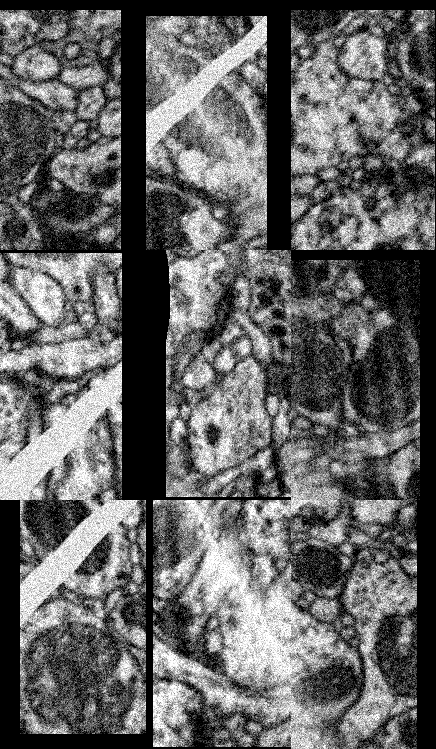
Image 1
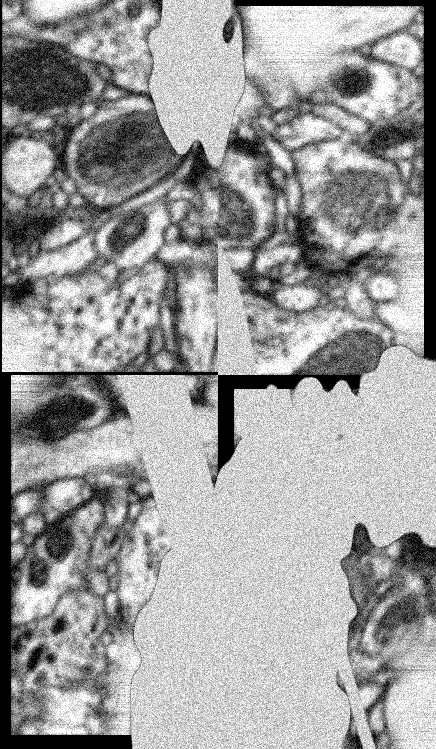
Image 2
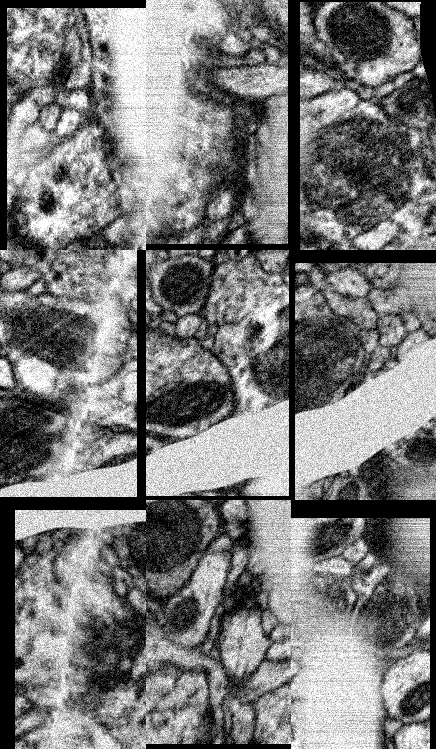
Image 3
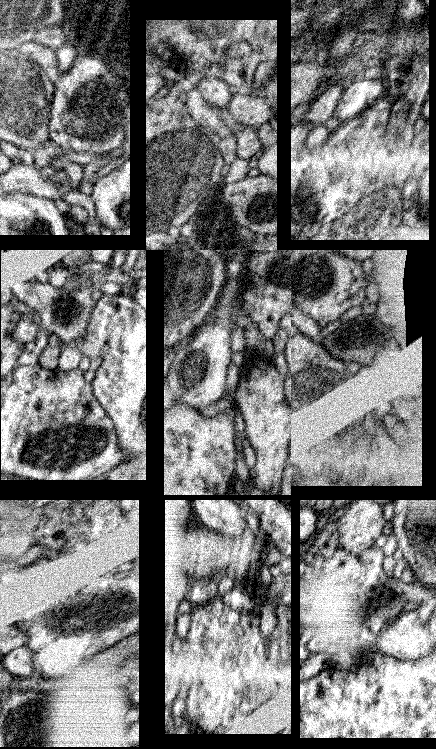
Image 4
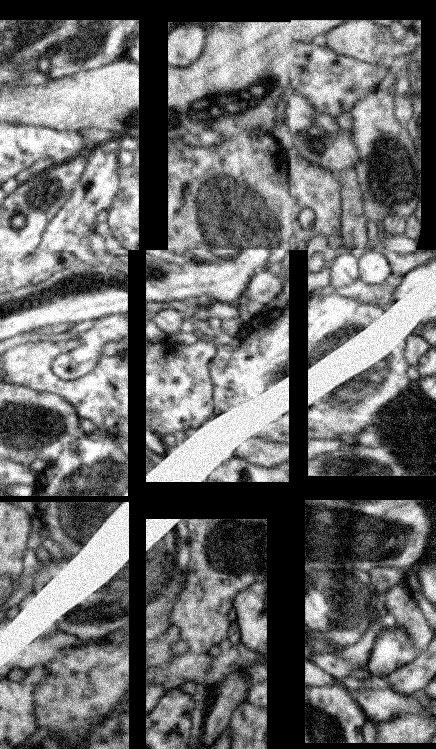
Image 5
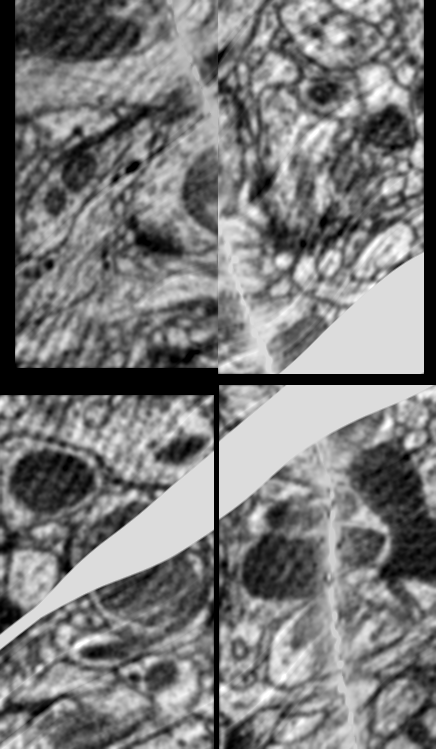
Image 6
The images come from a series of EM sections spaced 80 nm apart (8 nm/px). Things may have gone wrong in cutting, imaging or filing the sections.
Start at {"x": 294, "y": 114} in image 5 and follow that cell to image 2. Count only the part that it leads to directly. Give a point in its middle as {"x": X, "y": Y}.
{"x": 310, "y": 129}

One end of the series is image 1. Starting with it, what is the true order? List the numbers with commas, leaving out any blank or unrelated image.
1, 3, 4, 2, 6, 5

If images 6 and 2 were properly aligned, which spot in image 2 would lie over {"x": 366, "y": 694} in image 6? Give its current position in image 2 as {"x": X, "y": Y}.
{"x": 374, "y": 696}

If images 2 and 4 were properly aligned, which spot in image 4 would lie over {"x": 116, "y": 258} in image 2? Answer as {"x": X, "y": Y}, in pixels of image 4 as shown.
{"x": 183, "y": 401}

